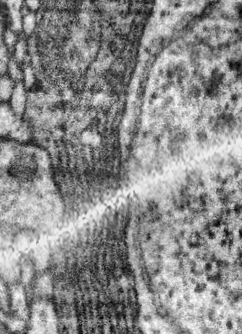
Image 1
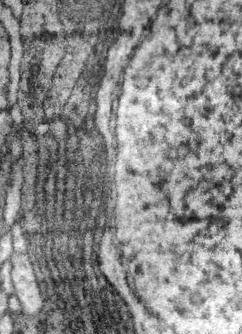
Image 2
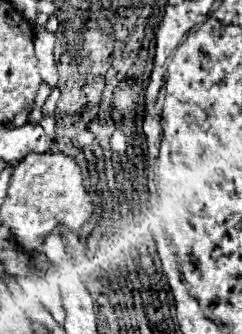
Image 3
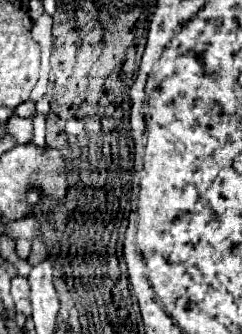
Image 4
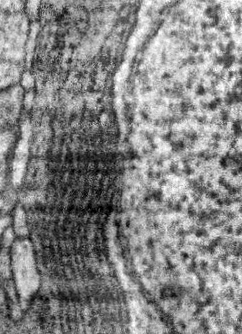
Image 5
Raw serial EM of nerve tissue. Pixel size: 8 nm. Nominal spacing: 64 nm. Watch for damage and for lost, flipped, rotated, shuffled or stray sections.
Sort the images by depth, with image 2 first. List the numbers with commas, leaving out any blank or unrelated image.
2, 5, 4, 3, 1

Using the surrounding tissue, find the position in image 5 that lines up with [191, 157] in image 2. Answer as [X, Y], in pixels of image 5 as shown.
[196, 146]

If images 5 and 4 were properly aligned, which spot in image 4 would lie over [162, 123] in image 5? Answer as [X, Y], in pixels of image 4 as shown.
[173, 139]

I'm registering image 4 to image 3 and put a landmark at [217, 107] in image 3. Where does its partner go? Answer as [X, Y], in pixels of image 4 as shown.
[210, 103]

